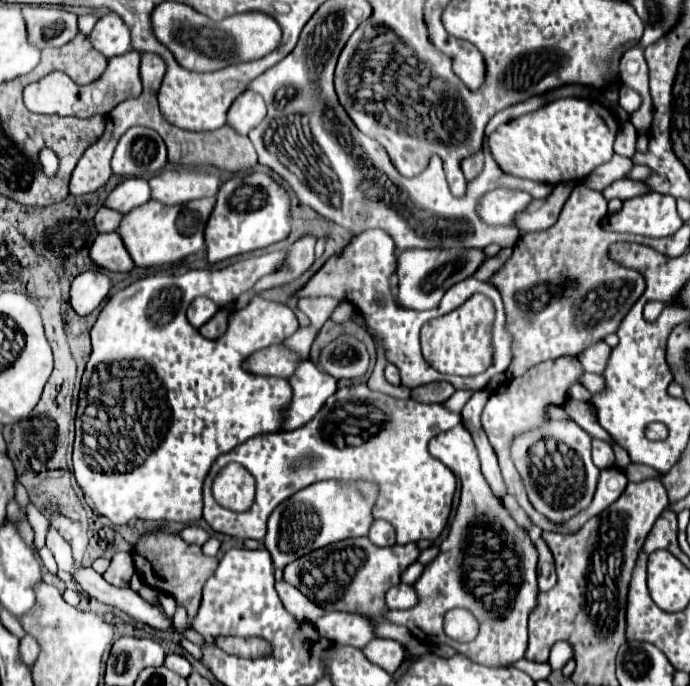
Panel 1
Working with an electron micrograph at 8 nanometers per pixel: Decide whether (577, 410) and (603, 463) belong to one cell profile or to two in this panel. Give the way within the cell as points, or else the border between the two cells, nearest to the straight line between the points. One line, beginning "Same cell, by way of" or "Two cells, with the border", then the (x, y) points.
Two cells, with the border (593, 438), (611, 442)

